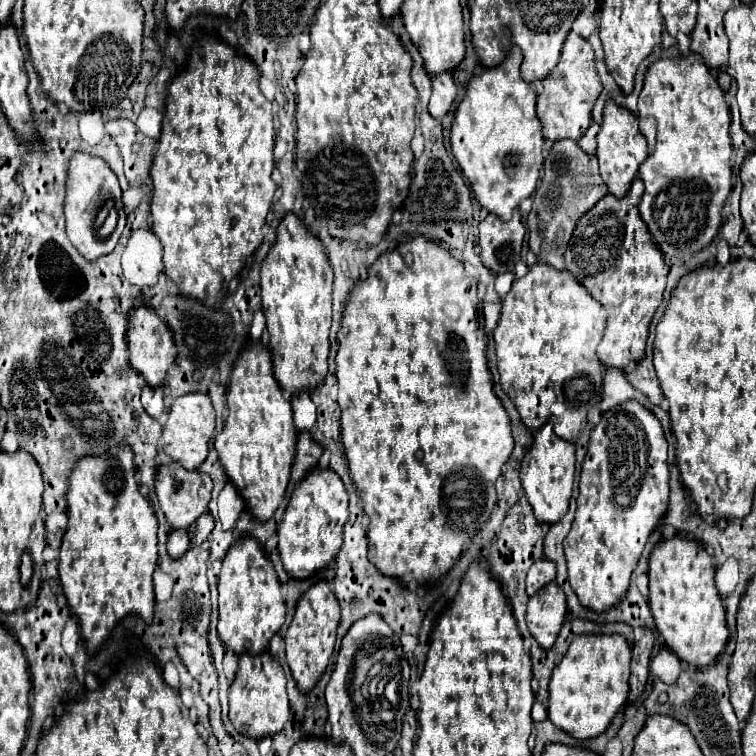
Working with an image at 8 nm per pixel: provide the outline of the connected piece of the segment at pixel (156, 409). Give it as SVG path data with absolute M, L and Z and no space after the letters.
M155 389L149 397L147 397L147 393L141 393L141 403L143 403L145 411L157 419L163 413L163 397L155 397L155 393L157 393Z

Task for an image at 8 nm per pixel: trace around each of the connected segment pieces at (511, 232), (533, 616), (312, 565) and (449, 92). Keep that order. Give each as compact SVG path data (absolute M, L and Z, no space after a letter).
M515 209L511 221L503 221L495 215L487 215L479 221L479 249L483 265L499 275L515 271L519 263L521 243L525 237L525 227L519 209Z
M551 581L539 593L529 597L527 627L543 649L551 649L567 615L565 593Z
M315 467L293 491L279 525L279 555L291 579L309 579L315 571L329 567L343 545L343 525L347 523L347 491L331 469Z
M441 73L439 77L433 77L431 83L433 83L433 95L429 101L429 113L437 121L441 121L453 109L457 87L451 79L451 73Z

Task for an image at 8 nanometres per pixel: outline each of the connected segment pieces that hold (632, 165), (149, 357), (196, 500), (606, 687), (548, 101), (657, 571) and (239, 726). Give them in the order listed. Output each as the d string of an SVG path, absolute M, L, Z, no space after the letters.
M607 105L605 109L605 119L601 125L601 131L597 135L597 159L599 159L599 169L601 177L609 187L609 193L615 197L623 197L631 181L639 173L639 165L647 157L647 141L639 133L639 123L637 117L629 109L619 109L617 105Z
M139 305L131 319L129 319L129 327L127 327L127 343L129 343L129 361L133 365L133 369L137 373L143 375L143 379L151 385L151 387L159 387L165 381L165 375L169 371L169 367L175 363L177 359L177 347L173 343L171 331L165 325L163 319L159 319L159 315L147 307L147 305Z
M171 461L169 465L159 467L155 475L155 495L171 529L187 529L191 523L195 523L197 517L207 511L211 491L213 491L213 483L209 475L201 471L187 471L179 461Z
M579 635L555 667L549 683L547 713L555 727L577 739L593 739L607 731L629 693L631 647L623 635Z
M569 33L557 69L553 69L553 73L543 81L543 93L537 97L537 115L543 125L545 139L577 141L579 137L583 137L593 121L593 105L601 95L601 91L603 91L603 83L599 81L595 69L595 53L589 41L575 33Z
M673 537L661 541L649 559L649 607L663 637L681 661L691 667L707 667L725 651L729 629L725 623L725 607L715 587L713 557L701 547L699 541Z
M245 653L243 657L239 657L237 675L229 687L229 719L239 733L255 741L273 737L275 733L283 731L289 719L289 701L285 691L285 673L275 657L271 657L269 653Z

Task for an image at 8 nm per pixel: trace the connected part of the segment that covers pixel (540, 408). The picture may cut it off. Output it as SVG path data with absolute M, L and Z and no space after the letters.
M535 263L525 277L513 281L511 291L503 299L501 319L493 337L501 387L515 403L527 429L537 431L546 423L551 423L557 437L563 437L565 441L579 437L581 425L587 421L587 413L601 401L605 367L597 359L595 349L605 333L605 323L605 307L593 299L587 289L579 287L575 277L571 277L567 271L559 271L545 263Z

